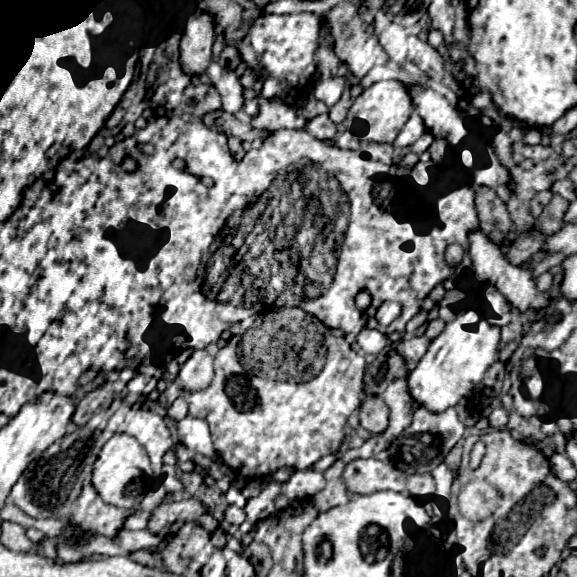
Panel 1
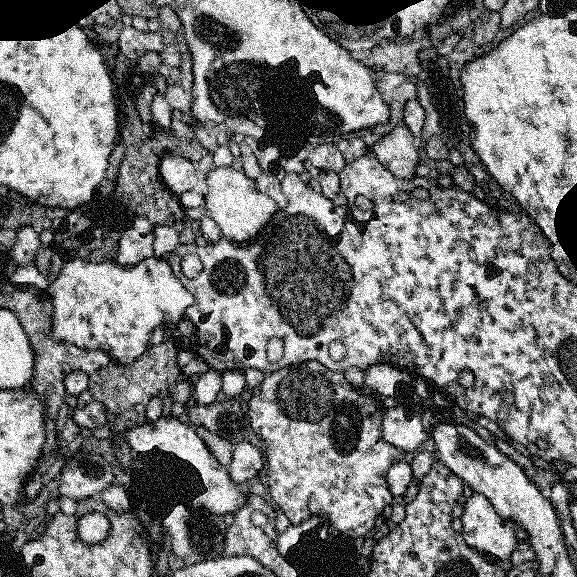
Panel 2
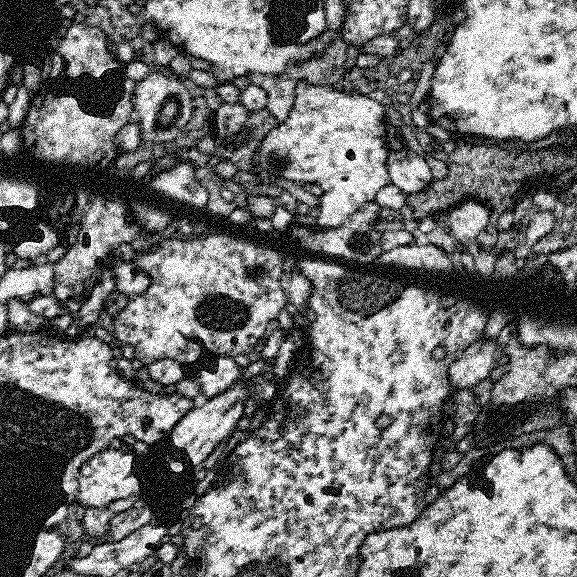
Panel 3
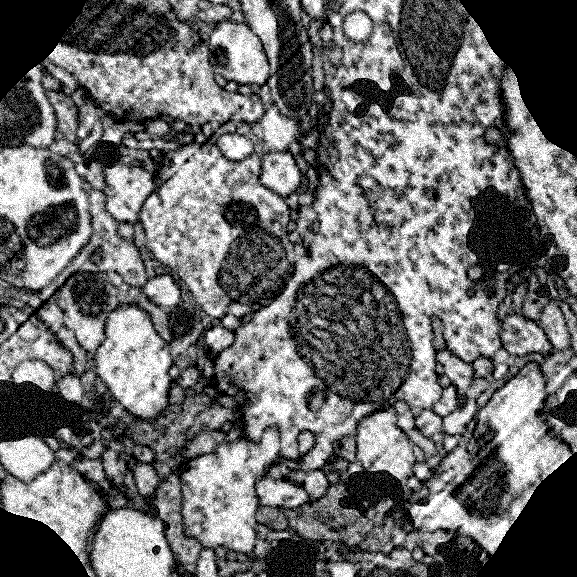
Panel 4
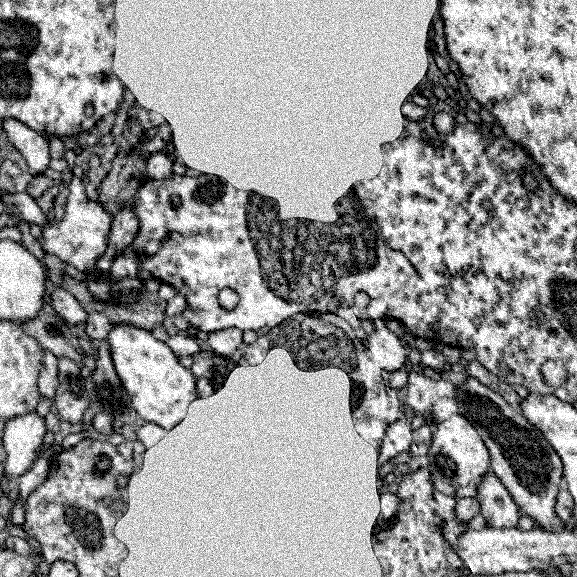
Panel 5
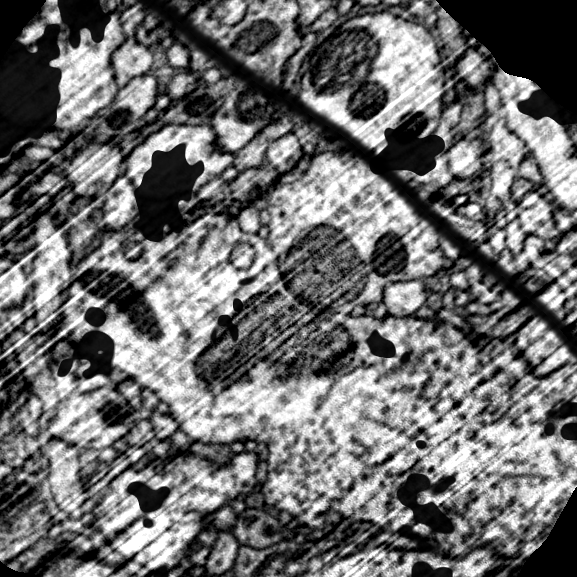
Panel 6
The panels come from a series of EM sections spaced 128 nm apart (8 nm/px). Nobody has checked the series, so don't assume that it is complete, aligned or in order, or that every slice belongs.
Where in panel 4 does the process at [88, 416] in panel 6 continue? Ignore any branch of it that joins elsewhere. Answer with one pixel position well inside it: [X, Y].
[386, 455]

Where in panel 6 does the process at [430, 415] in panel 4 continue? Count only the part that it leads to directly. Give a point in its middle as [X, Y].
[166, 427]

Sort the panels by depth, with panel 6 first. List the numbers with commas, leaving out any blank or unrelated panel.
6, 1, 5, 4, 2, 3

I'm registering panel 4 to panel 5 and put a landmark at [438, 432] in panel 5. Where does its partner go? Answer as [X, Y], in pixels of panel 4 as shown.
[243, 89]

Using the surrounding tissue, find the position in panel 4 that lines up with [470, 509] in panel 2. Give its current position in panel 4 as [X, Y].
[248, 68]

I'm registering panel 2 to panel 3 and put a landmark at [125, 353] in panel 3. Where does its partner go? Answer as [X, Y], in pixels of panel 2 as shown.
[382, 519]

